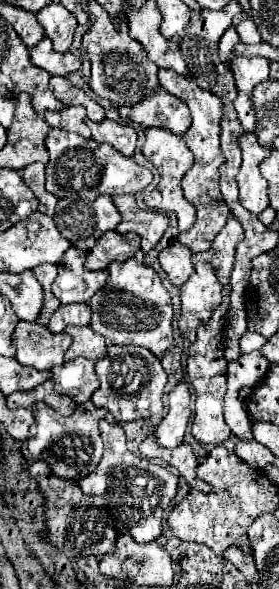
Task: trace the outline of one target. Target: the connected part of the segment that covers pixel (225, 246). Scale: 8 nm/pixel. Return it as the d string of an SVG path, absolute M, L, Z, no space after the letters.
M230 214L226 226L220 230L220 234L214 238L210 250L194 254L194 260L208 260L214 266L218 264L218 260L232 260L234 262L234 250L238 246L238 242L244 238L244 230L240 226L240 222Z

